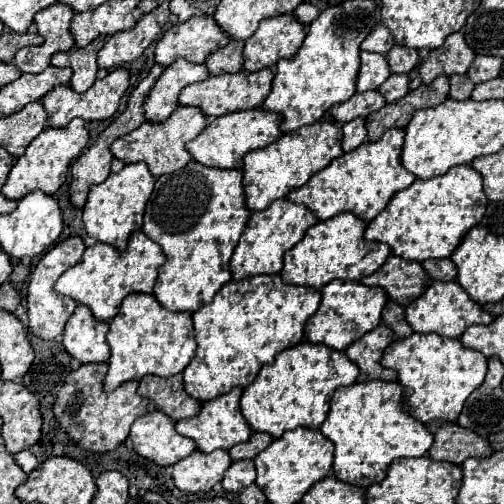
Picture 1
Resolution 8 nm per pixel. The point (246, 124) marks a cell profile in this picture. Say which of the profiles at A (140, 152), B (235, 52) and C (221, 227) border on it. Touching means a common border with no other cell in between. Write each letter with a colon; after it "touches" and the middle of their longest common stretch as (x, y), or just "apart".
A: touches (194, 138)
B: apart
C: touches (214, 166)

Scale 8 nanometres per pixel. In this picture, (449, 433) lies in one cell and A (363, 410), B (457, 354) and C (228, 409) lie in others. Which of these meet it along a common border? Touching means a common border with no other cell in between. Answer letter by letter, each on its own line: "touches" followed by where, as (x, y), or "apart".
A: touches (433, 438)
B: touches (442, 419)
C: apart

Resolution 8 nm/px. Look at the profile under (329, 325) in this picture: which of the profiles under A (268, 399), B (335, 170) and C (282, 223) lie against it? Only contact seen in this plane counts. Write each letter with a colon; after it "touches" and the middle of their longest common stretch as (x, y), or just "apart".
A: touches (324, 345)
B: apart
C: apart

